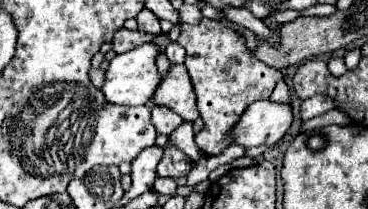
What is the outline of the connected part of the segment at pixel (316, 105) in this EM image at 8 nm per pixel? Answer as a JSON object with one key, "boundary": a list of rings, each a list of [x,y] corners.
{"boundary":[[[313,95],[313,97],[309,97],[309,99],[305,99],[301,103],[301,119],[307,121],[311,117],[323,115],[325,111],[329,111],[333,107],[335,107],[335,103],[333,103],[331,97],[327,97],[327,95]]]}

